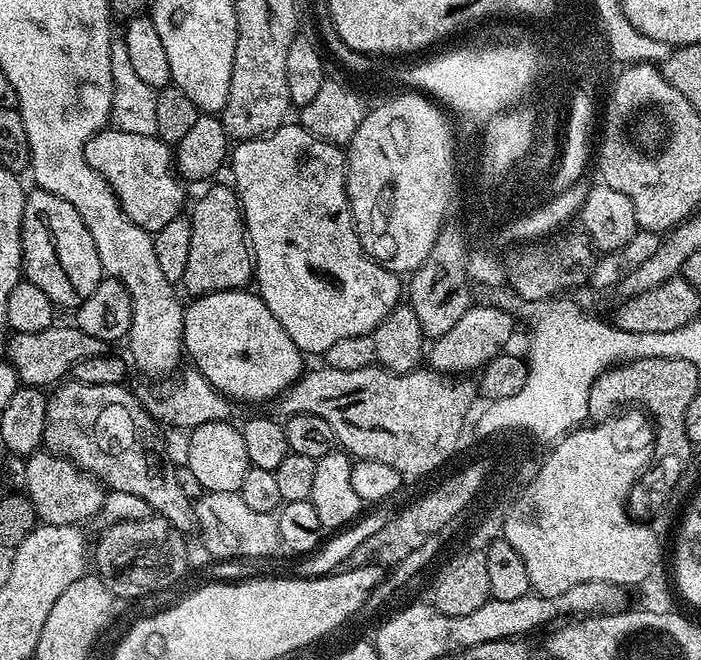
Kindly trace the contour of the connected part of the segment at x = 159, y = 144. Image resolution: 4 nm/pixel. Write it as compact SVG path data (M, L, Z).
M109 126L96 132L90 138L90 142L84 145L84 157L91 168L98 170L98 174L102 174L102 178L106 178L106 182L114 190L126 218L130 218L130 222L142 226L142 230L155 234L158 230L162 230L162 226L166 226L166 222L170 222L185 211L185 181L177 172L173 149L159 136L130 134L118 127Z

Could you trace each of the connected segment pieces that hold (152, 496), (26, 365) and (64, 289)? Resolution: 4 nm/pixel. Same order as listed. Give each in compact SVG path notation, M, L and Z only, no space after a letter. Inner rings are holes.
M77 380L71 382L64 382L55 389L56 393L51 393L48 396L48 409L46 410L46 430L44 431L43 447L49 452L53 452L55 456L61 456L70 461L71 464L76 464L83 472L88 473L89 476L99 480L104 485L105 489L117 492L122 490L126 494L138 494L146 502L150 502L153 513L160 516L164 520L169 520L170 523L177 528L178 531L188 534L193 531L194 528L194 504L193 501L186 494L182 494L182 486L178 486L178 478L176 477L177 465L171 464L168 461L168 452L164 449L164 436L161 425L157 421L153 420L148 411L144 409L143 404L140 402L140 397L134 391L127 392L127 387L124 384L115 384L114 386L90 386L89 384L83 384Z
M53 326L46 330L38 330L38 334L18 332L11 337L13 340L8 344L6 360L17 372L21 385L42 389L47 389L48 384L59 385L71 373L72 368L78 366L78 362L82 362L82 358L94 358L110 351L107 340L94 338L75 326L60 327Z
M33 187L25 195L20 237L24 255L23 279L34 282L34 286L40 287L46 293L46 298L50 298L61 309L79 308L82 302L86 302L86 298L90 298L90 294L94 294L94 286L105 279L104 267L98 258L98 250L94 250L94 238L90 238L90 230L86 230L86 222L82 222L78 210L74 210L74 206L66 202L66 198L58 198L58 194Z

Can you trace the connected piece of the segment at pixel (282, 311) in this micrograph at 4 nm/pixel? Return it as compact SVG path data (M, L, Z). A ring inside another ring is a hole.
M286 122L278 130L274 130L268 136L259 136L253 140L241 140L231 149L230 165L232 164L231 187L236 189L236 197L240 199L240 208L244 211L244 230L248 233L248 243L252 250L254 261L254 288L260 300L266 302L270 314L282 322L282 330L294 338L294 346L298 346L305 354L323 354L334 346L341 338L354 338L366 336L394 310L402 300L402 280L397 273L383 268L376 260L371 260L365 252L362 242L356 233L356 223L350 210L348 201L348 158L345 149L339 144L331 144L328 140L318 138L310 134L299 123Z

